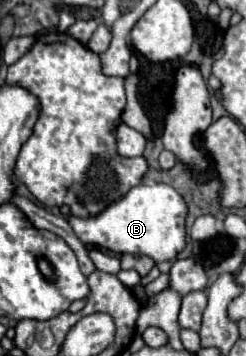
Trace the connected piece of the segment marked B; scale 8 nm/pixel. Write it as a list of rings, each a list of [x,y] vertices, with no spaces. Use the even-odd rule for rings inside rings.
[[[141,182],[133,186],[123,198],[103,208],[99,214],[89,218],[69,216],[67,220],[83,244],[101,246],[117,254],[145,254],[155,262],[163,262],[175,260],[185,248],[185,218],[187,206],[169,184]]]

